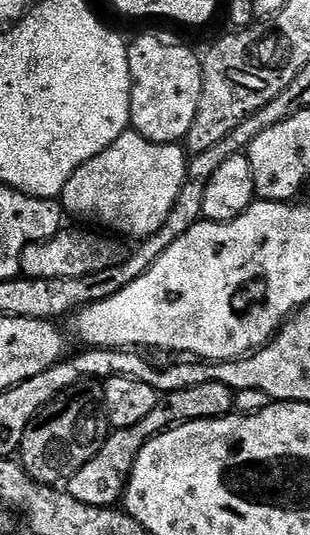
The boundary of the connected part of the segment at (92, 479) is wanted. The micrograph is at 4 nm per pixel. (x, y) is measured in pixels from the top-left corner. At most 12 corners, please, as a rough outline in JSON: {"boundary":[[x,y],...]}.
{"boundary":[[222,382],[165,392],[142,422],[109,431],[67,480],[86,506],[124,499],[148,440],[233,408]]}

